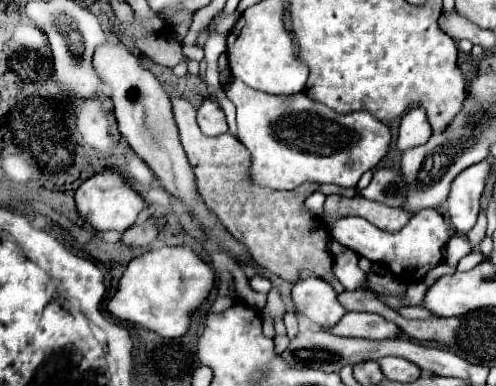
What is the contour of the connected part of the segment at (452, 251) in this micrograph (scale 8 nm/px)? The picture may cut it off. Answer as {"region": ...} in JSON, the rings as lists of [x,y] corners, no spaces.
{"region":[[[455,234],[449,242],[447,242],[447,246],[445,246],[445,262],[447,264],[451,264],[451,266],[457,266],[457,262],[465,256],[465,254],[469,254],[471,252],[471,244],[467,242],[467,238],[463,238],[463,236],[459,236],[459,234]]]}

